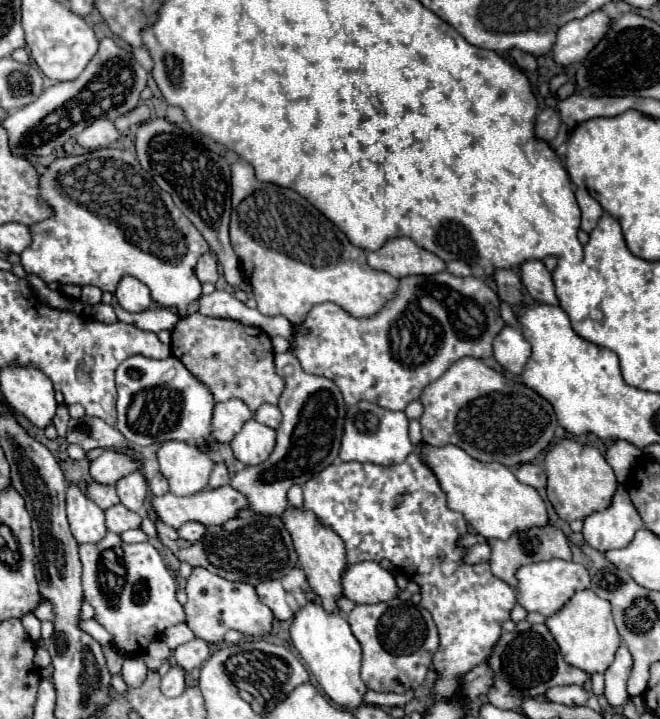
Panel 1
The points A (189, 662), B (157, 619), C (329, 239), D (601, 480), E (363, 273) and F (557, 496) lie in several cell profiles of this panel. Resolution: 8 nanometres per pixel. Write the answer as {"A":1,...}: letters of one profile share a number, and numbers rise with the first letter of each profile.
{"A":1,"B":2,"C":3,"D":4,"E":3,"F":4}

